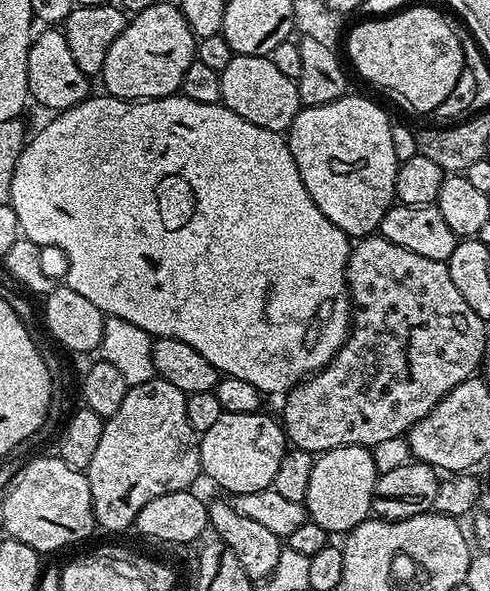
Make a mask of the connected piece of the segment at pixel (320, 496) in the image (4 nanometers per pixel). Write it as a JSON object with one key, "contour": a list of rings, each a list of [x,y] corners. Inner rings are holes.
{"contour":[[[358,444],[339,446],[320,453],[314,459],[311,482],[304,505],[308,519],[314,520],[330,534],[348,534],[359,522],[370,519],[378,471],[372,451]]]}

